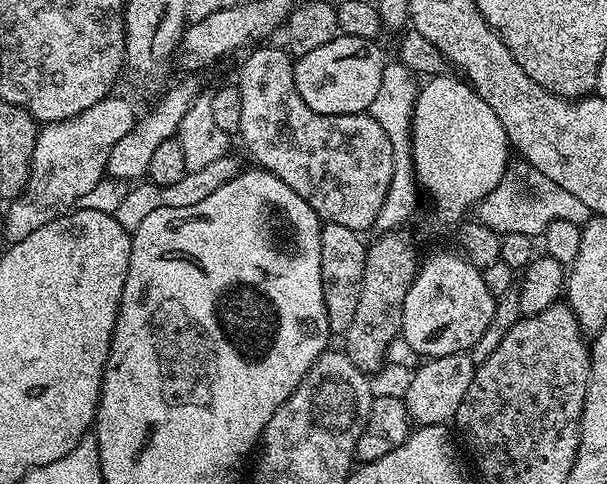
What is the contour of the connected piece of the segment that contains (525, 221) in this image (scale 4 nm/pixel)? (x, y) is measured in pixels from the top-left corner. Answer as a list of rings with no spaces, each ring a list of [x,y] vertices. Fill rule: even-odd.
[[[543,177],[535,178],[532,191],[526,191],[516,180],[509,178],[500,182],[484,199],[477,204],[477,220],[494,229],[501,235],[506,233],[526,233],[534,238],[543,236],[549,225],[558,220],[570,221],[583,225],[591,218],[589,207],[579,201],[574,193],[569,193]]]

